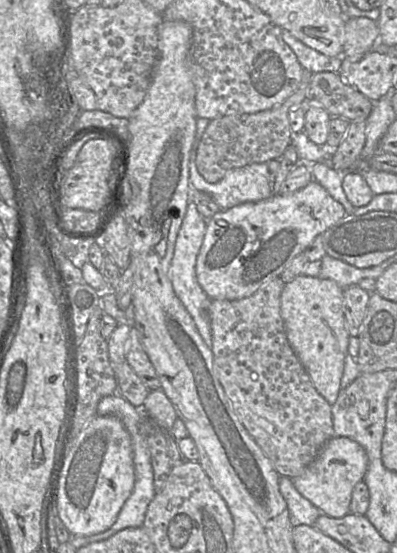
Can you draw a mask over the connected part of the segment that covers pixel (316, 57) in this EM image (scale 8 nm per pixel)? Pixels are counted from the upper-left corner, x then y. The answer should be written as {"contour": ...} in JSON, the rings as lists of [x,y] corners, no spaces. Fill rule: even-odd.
{"contour":[[[282,30],[282,38],[293,50],[297,59],[306,72],[335,72],[339,73],[342,57],[330,57],[305,45],[295,38],[288,30]]]}

